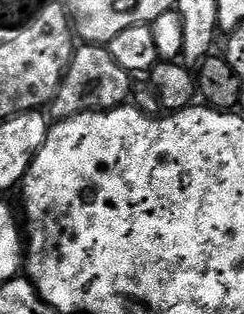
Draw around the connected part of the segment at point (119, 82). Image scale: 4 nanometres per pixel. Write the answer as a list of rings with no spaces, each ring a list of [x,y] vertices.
[[[83,43],[72,52],[63,82],[51,100],[49,113],[55,121],[64,121],[78,113],[94,113],[97,109],[115,109],[132,96],[133,77],[113,59],[106,45]]]

